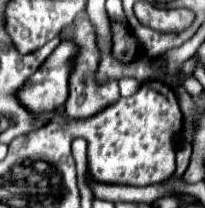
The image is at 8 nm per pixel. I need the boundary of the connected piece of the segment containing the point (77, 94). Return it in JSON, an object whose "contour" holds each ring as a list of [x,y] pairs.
{"contour":[[[79,17],[75,19],[75,23],[59,33],[61,41],[69,37],[69,41],[73,41],[73,45],[77,47],[77,55],[75,55],[75,65],[71,69],[69,75],[69,97],[65,101],[65,113],[73,119],[85,119],[101,109],[105,109],[105,105],[111,105],[111,101],[119,99],[119,85],[115,79],[105,81],[105,83],[97,83],[95,75],[97,75],[97,67],[99,67],[99,59],[101,59],[101,51],[97,47],[97,33],[95,33],[95,25],[91,23],[89,17]]]}

